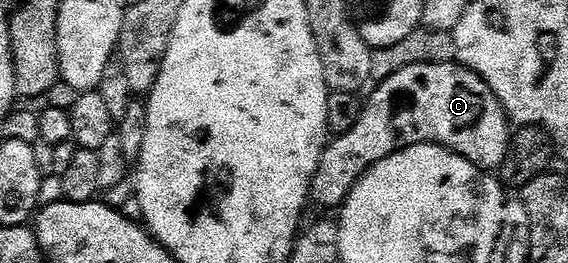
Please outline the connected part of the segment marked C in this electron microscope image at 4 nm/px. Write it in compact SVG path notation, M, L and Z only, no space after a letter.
M458 62L449 64L418 64L409 66L388 80L382 81L379 88L363 104L363 112L357 118L357 126L345 134L334 137L323 149L319 168L311 179L310 199L323 208L338 209L346 200L353 186L374 164L389 158L395 152L414 144L442 144L458 156L465 157L484 170L497 170L505 162L507 146L511 143L512 129L507 128L509 117L499 104L499 99L491 92L491 87Z

